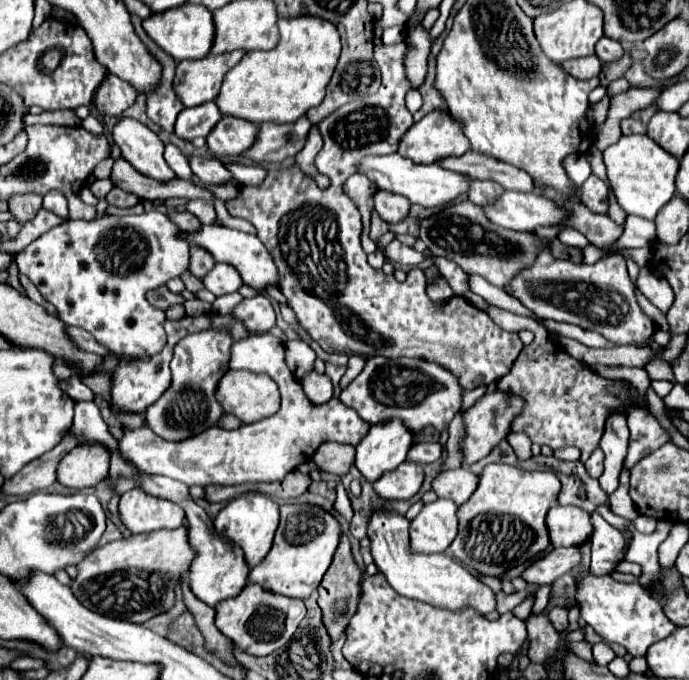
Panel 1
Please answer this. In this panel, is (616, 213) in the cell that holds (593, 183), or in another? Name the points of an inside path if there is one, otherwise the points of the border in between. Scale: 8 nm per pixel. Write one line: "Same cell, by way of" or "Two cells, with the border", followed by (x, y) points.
Two cells, with the border (607, 214), (609, 209), (609, 190)

